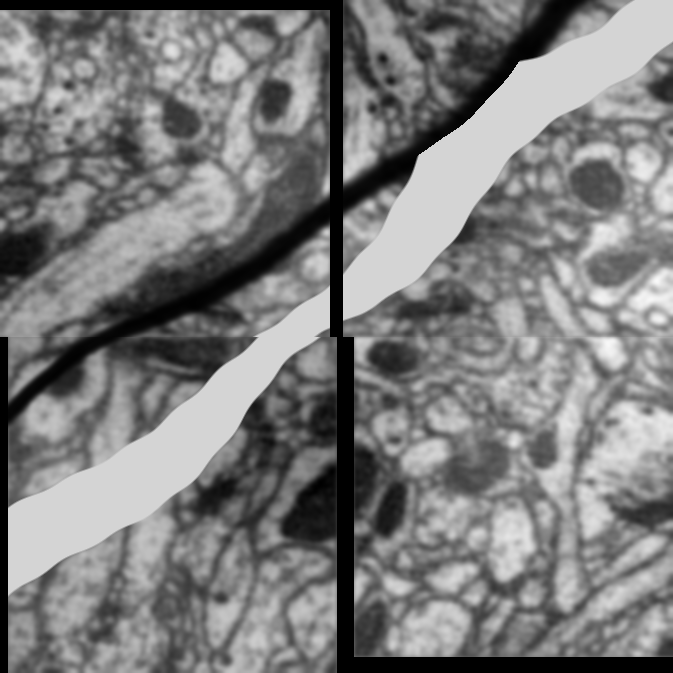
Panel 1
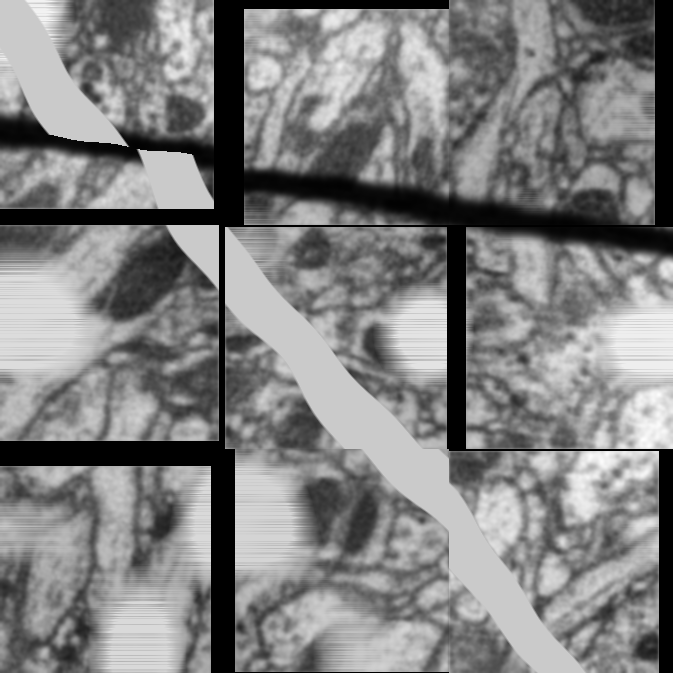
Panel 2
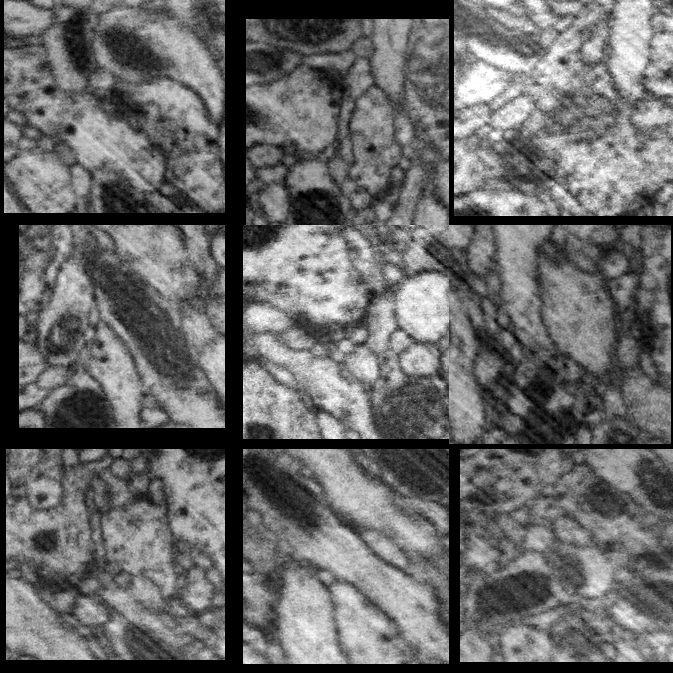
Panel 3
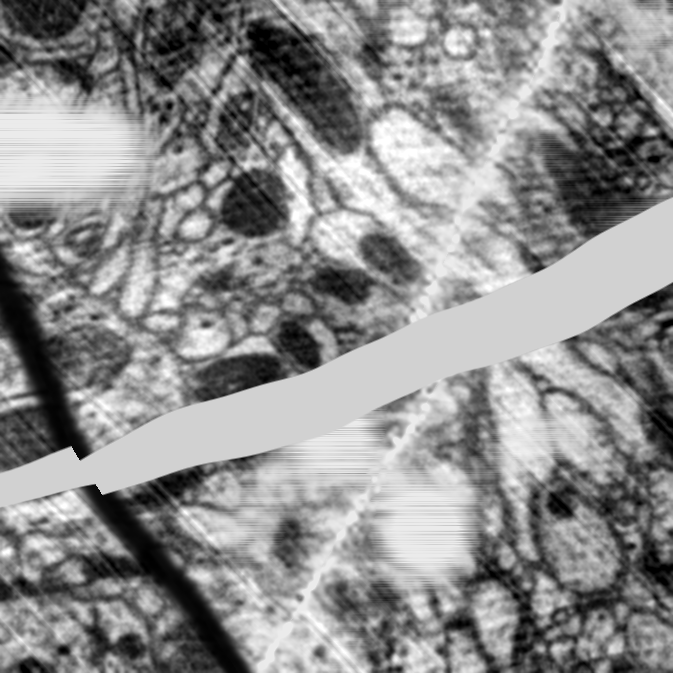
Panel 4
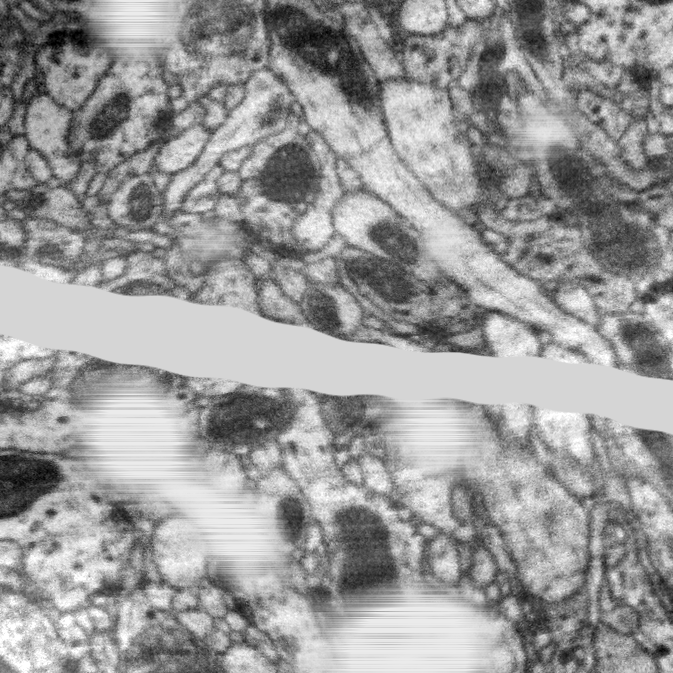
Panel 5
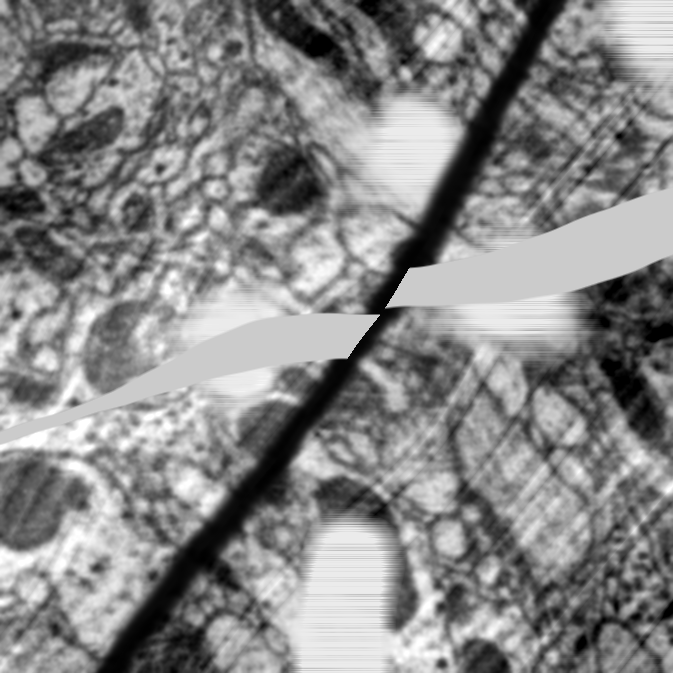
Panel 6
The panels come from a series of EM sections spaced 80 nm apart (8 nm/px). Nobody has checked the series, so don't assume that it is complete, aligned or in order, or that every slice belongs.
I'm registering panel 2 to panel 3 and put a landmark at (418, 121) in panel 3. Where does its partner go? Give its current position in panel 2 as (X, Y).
(496, 112)

